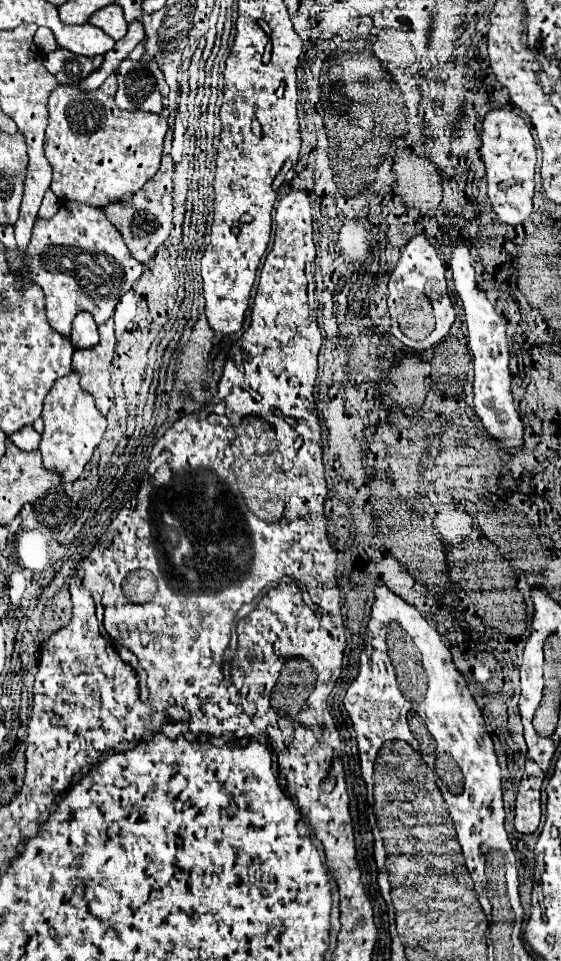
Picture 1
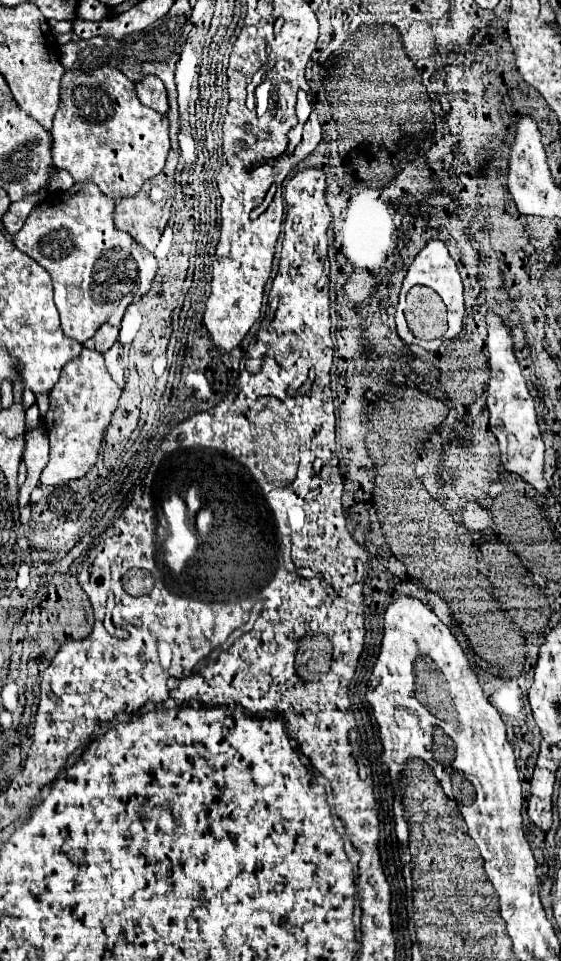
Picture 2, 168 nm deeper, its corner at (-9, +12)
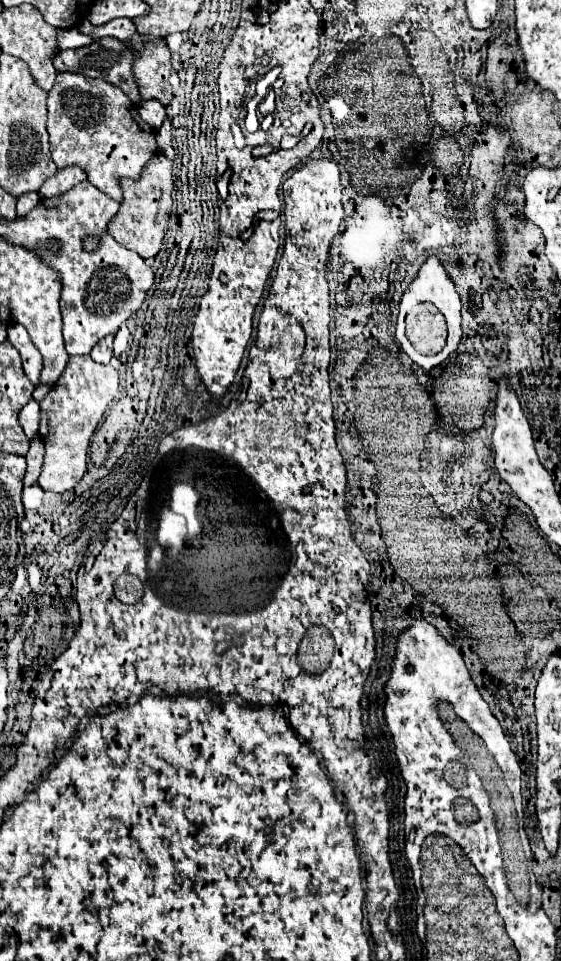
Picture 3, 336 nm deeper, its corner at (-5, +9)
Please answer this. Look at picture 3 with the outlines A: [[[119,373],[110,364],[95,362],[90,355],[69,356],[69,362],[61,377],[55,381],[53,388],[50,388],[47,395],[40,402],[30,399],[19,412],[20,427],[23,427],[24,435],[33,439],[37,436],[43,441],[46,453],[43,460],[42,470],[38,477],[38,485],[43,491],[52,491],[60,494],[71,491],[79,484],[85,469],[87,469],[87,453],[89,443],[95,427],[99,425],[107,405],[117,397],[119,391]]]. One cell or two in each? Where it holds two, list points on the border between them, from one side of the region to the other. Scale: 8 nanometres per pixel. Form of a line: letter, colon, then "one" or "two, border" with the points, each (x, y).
A: two, border (40, 402), (39, 427), (37, 429), (39, 435)

